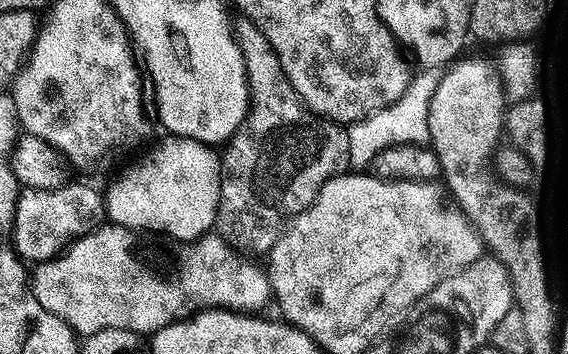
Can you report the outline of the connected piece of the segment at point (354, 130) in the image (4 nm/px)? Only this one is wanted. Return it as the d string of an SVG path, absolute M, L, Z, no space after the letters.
M413 77L405 92L388 107L378 110L376 114L361 119L347 127L349 142L350 168L356 172L365 171L376 153L392 145L426 144L430 135L427 128L427 106L430 104L431 89L424 88L423 82Z

